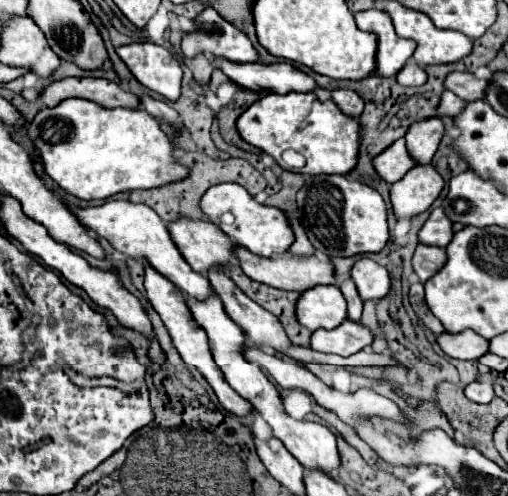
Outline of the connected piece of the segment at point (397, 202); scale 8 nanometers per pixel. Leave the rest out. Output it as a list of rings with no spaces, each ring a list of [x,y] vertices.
[[[414,166],[390,188],[390,202],[396,218],[414,218],[428,210],[444,188],[442,176],[430,166]]]

